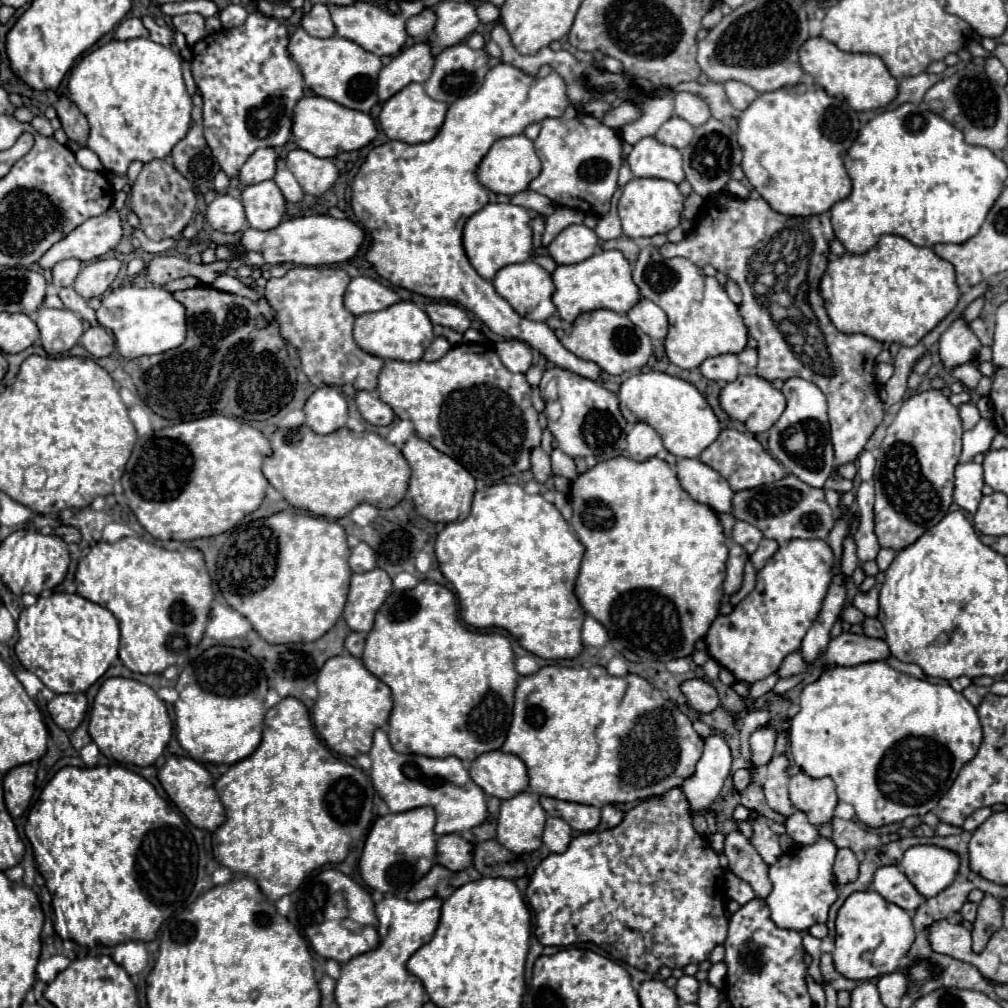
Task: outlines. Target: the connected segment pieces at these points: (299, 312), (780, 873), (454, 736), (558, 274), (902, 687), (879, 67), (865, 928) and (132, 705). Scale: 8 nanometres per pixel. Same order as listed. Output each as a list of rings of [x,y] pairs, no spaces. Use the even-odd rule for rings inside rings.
[[[295,266],[283,278],[269,278],[264,297],[277,312],[283,340],[297,350],[301,370],[313,384],[351,384],[357,390],[373,392],[377,388],[383,360],[367,354],[353,340],[355,316],[343,304],[349,280],[349,274],[339,268]]]
[[[819,838],[815,844],[799,846],[793,852],[783,854],[777,864],[769,866],[769,878],[773,890],[765,902],[771,910],[771,920],[779,928],[805,932],[813,924],[827,922],[829,908],[839,898],[839,884],[833,874],[835,854],[837,846],[827,838]]]
[[[425,580],[411,590],[393,592],[375,616],[375,626],[367,634],[361,660],[365,668],[371,674],[381,676],[379,680],[383,680],[393,692],[393,710],[387,724],[387,736],[393,750],[431,758],[457,756],[461,760],[475,760],[477,756],[503,746],[511,724],[513,694],[519,680],[511,642],[497,632],[483,636],[465,628],[457,618],[455,596],[449,588]]]
[[[603,250],[601,254],[593,254],[583,262],[571,266],[557,266],[557,270],[553,272],[553,284],[553,302],[557,306],[559,318],[567,324],[571,324],[579,314],[599,308],[627,314],[641,300],[641,292],[631,278],[631,264],[619,250]]]
[[[887,662],[827,668],[817,682],[803,688],[799,700],[801,710],[791,720],[789,734],[795,764],[811,778],[833,778],[839,800],[851,804],[857,818],[871,828],[931,812],[983,742],[977,710],[961,692],[955,692],[949,684],[933,684],[897,672]]]
[[[809,38],[801,46],[801,68],[815,78],[815,82],[835,98],[843,98],[853,110],[877,110],[897,98],[899,82],[891,76],[885,62],[875,54],[843,52],[825,38]]]
[[[855,892],[841,906],[835,922],[835,970],[849,980],[873,980],[899,968],[915,940],[911,916],[877,892]]]
[[[109,678],[101,684],[89,716],[89,736],[109,760],[151,766],[169,744],[171,730],[171,718],[163,700],[147,684],[131,678]]]

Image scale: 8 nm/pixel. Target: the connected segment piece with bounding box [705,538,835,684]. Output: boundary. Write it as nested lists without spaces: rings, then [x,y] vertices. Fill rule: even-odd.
[[[793,540],[783,544],[757,572],[757,584],[729,616],[717,616],[705,636],[709,656],[739,682],[753,684],[773,674],[783,658],[801,648],[801,640],[817,618],[833,570],[833,550],[825,540]]]

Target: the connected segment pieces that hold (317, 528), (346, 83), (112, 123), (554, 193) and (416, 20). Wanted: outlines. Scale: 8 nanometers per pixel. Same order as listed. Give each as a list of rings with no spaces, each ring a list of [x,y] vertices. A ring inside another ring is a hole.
[[[279,512],[269,518],[239,524],[221,546],[217,558],[217,584],[233,610],[243,614],[255,632],[269,644],[313,642],[327,634],[343,612],[349,592],[349,546],[345,530],[327,518]]]
[[[297,28],[295,34],[289,40],[289,54],[301,68],[301,74],[305,78],[305,84],[313,90],[313,94],[335,100],[351,110],[363,110],[369,112],[379,100],[377,100],[377,74],[383,68],[383,62],[377,54],[367,52],[359,44],[341,38],[313,38],[303,28]]]
[[[149,38],[125,42],[111,40],[105,46],[89,52],[71,70],[69,98],[85,114],[91,128],[91,136],[83,146],[97,152],[103,166],[113,174],[127,174],[129,164],[135,160],[147,164],[157,158],[167,158],[173,146],[185,138],[191,124],[191,96],[185,90],[181,58],[171,46],[161,46]]]
[[[579,114],[573,120],[545,118],[541,122],[541,134],[535,140],[535,150],[543,170],[529,184],[529,190],[547,196],[555,204],[587,214],[605,216],[609,212],[613,194],[619,190],[619,170],[625,164],[623,142],[615,130],[601,126],[601,122],[589,114]]]
[[[425,8],[421,14],[411,16],[411,18],[407,20],[407,34],[413,36],[413,38],[423,40],[423,38],[427,38],[427,36],[433,32],[435,20],[437,20],[435,14],[433,14],[429,8]]]

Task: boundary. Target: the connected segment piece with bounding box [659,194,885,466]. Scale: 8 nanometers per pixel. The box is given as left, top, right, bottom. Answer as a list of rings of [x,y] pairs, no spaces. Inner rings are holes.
[[[719,194],[717,198],[709,198],[699,214],[697,226],[691,234],[685,236],[679,244],[665,242],[659,248],[659,254],[663,258],[687,258],[697,266],[711,264],[715,270],[727,274],[733,278],[741,292],[741,316],[745,318],[749,326],[751,338],[759,342],[759,364],[757,374],[765,380],[789,380],[793,376],[805,378],[821,388],[821,392],[827,396],[829,402],[829,422],[831,422],[831,442],[835,448],[835,466],[851,464],[859,458],[863,452],[867,440],[875,432],[875,428],[883,422],[885,406],[877,394],[877,382],[875,382],[875,364],[877,356],[881,352],[881,342],[863,336],[863,334],[843,334],[839,332],[833,322],[829,320],[823,298],[819,296],[817,282],[821,280],[827,256],[829,256],[829,244],[833,242],[833,226],[829,220],[829,212],[809,218],[791,218],[775,212],[763,198],[753,200],[739,200],[727,194]],[[763,274],[775,274],[781,282],[781,286],[757,286],[759,276]]]

